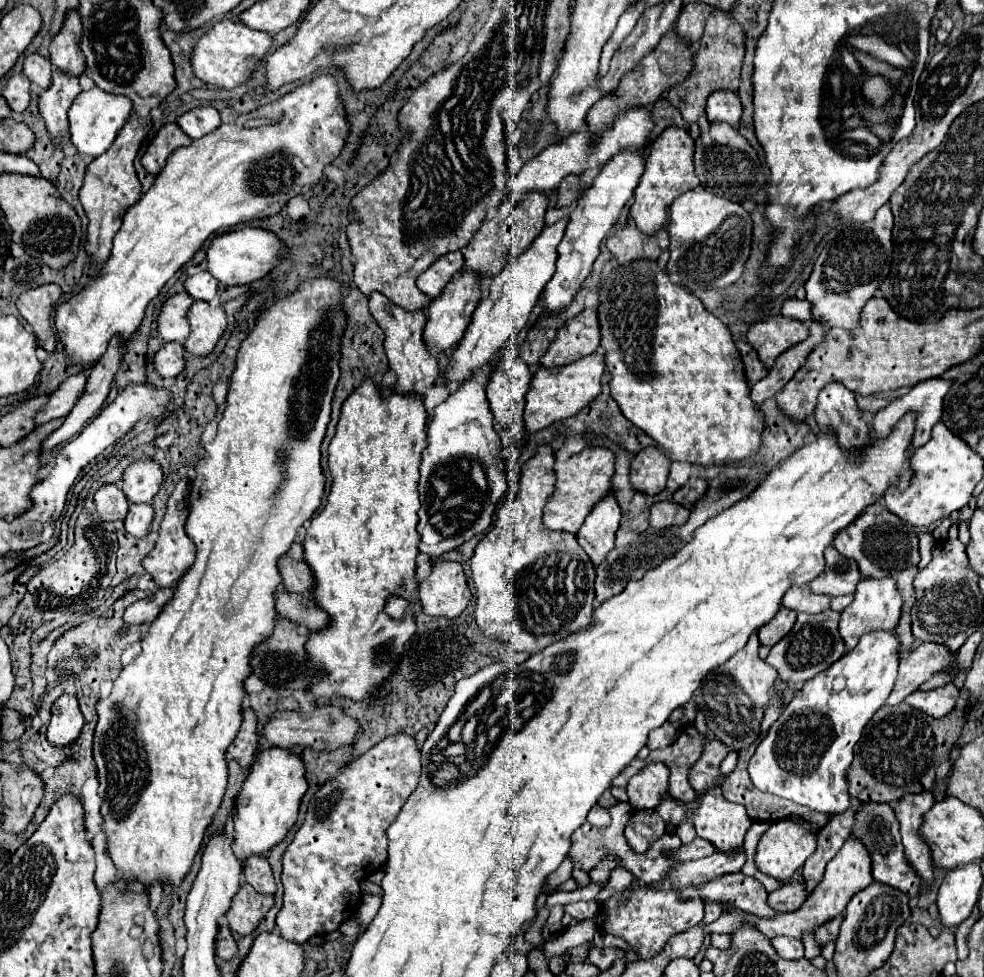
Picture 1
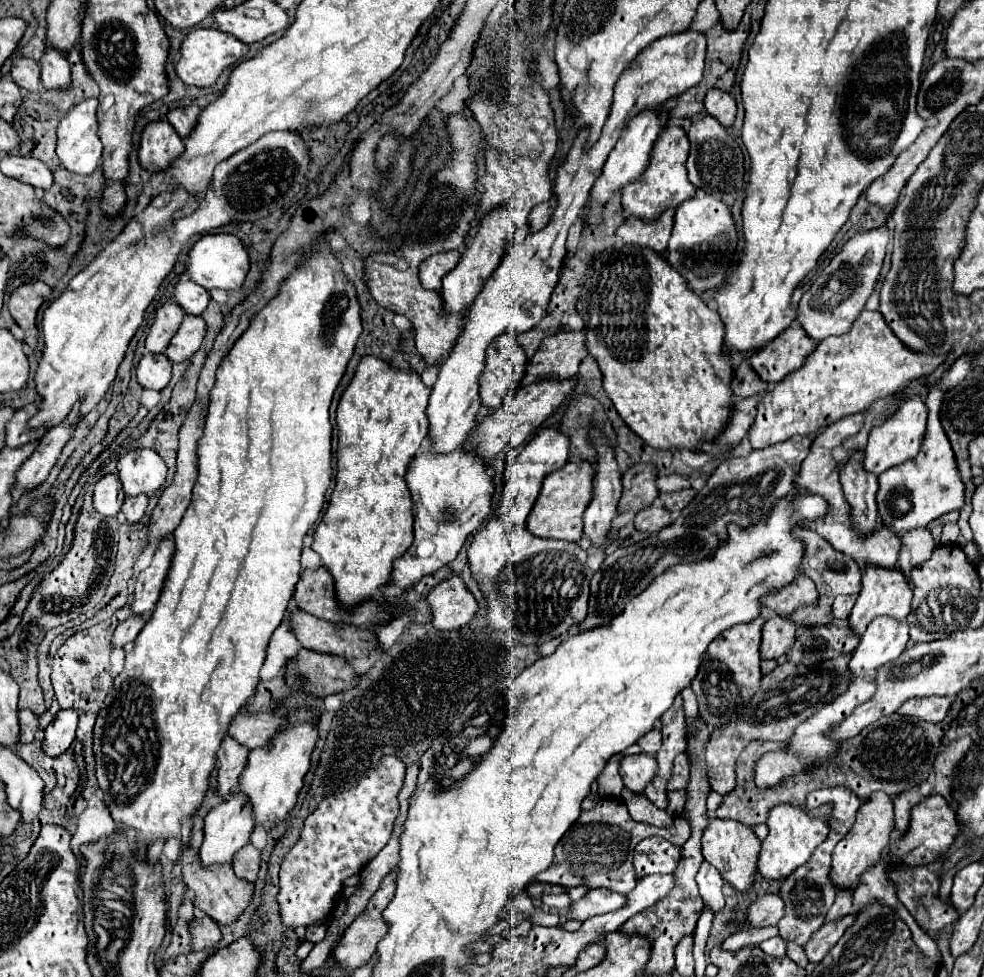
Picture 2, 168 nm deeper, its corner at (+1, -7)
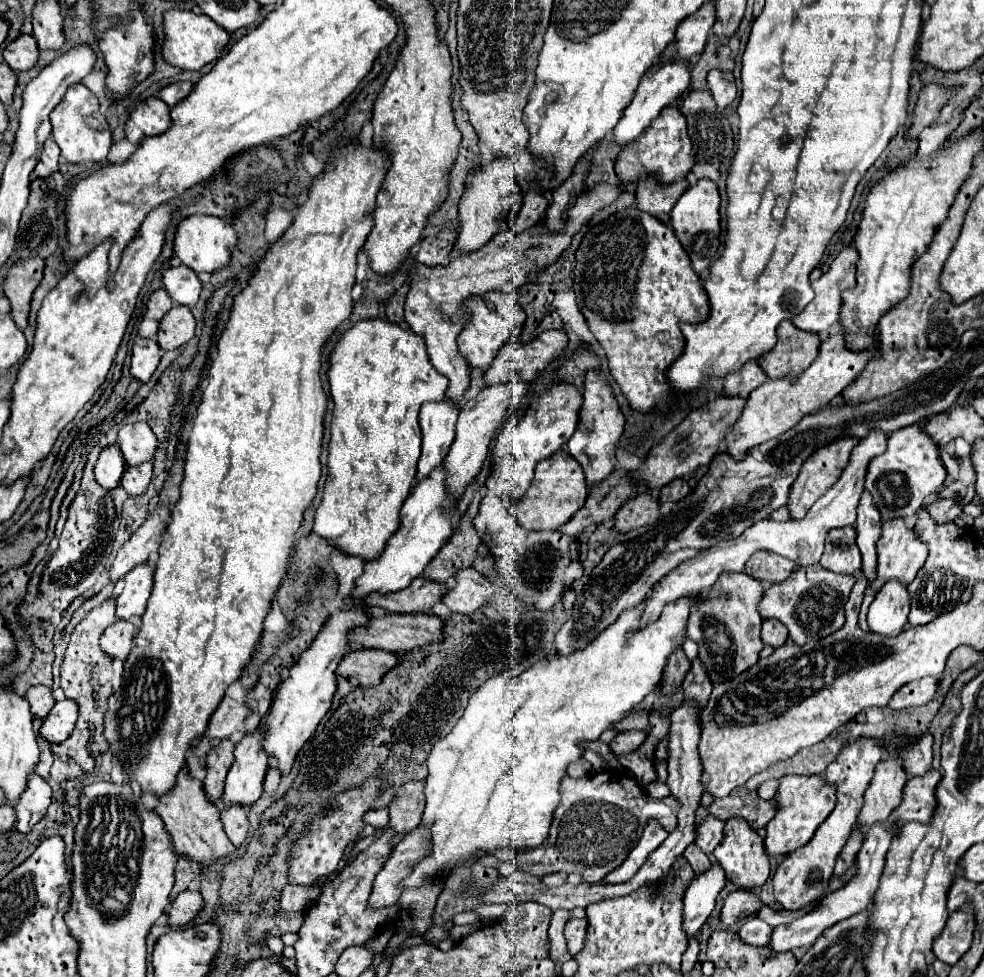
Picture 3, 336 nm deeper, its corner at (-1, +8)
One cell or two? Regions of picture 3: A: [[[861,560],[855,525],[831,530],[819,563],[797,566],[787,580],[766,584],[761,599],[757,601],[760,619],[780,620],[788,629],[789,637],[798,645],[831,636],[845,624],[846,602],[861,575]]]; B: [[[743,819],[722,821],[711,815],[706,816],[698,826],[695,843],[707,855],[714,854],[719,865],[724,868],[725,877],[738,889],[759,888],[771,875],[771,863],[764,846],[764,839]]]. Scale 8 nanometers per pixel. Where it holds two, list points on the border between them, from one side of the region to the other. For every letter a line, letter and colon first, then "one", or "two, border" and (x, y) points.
A: two, border (818, 563), (830, 571), (852, 573), (857, 576)
B: two, border (725, 822), (721, 839), (713, 848), (712, 853)

